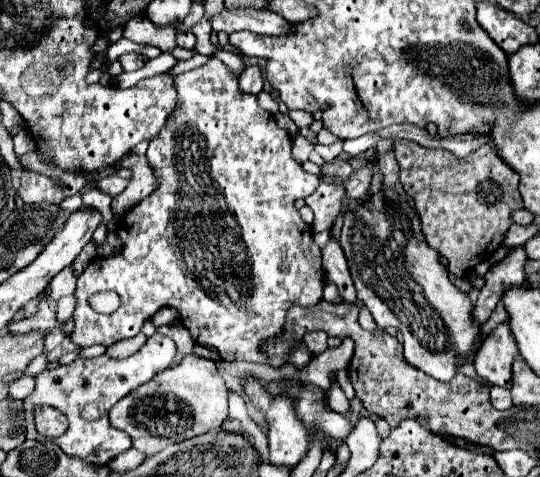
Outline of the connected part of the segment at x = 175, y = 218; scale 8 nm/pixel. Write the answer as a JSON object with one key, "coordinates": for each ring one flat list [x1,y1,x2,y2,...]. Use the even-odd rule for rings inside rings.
{"coordinates":[[212,57,204,67,198,67,198,69,192,69,188,73,176,75,174,77,174,87,176,87,176,93,178,93,178,107,174,107,172,115,168,115,168,123,164,125,164,131,160,131,160,135,150,141,150,147,148,147,148,153,146,153,150,165,156,171,156,177,160,179,160,187,156,191,152,191,146,199,142,199,130,213,126,213,120,219,120,225,118,225,116,233,124,243,122,251,118,255,110,257,110,259,94,259,84,269,84,273,78,277,78,287,76,287,78,305,76,305,76,311,74,311,74,331,72,331,70,339,80,347,88,347,88,345,94,345,94,343,110,345,114,341,134,337,136,333,140,333,142,325,146,321,150,321,152,315,158,309,174,307,180,313,182,323,188,327,188,331,192,333,196,343,200,343,200,345,204,343,208,347,214,347,220,353,220,357,226,359,226,361,250,361,250,363,266,363,268,365,268,355,262,351,262,345,264,345,266,339,272,339,272,337,276,337,284,331,286,311,292,305,312,307,322,299,324,271,322,271,320,247,312,241,312,227,302,221,300,213,294,207,296,199,306,197,306,195,316,191,320,179,316,175,306,173,292,159,292,153,290,153,292,139,290,139,290,135,284,129,280,129,276,125,274,117,258,105,256,97,250,97,250,95,246,97,238,89,238,75,234,75,220,59],[226,285,232,285,236,291,226,291],[98,291,116,291,122,297,122,305,118,307,118,311,114,311,110,315,94,313,92,307,88,305,88,297,98,293]]}

